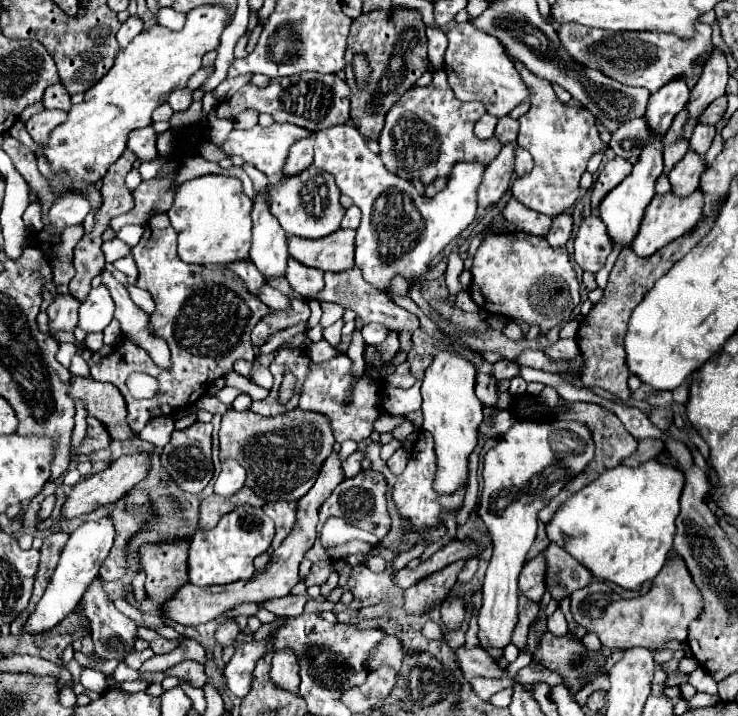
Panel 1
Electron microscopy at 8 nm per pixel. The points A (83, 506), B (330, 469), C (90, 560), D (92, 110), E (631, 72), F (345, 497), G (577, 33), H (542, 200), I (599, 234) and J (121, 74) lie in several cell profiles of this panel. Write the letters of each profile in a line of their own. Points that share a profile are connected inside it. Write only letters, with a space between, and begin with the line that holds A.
A
B
C
D J
E G
F
H
I

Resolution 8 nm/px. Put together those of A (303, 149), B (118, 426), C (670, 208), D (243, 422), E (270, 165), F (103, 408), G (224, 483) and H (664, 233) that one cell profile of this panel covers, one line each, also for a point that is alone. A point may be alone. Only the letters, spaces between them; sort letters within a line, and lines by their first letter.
A
B F
C H
D
E
G

